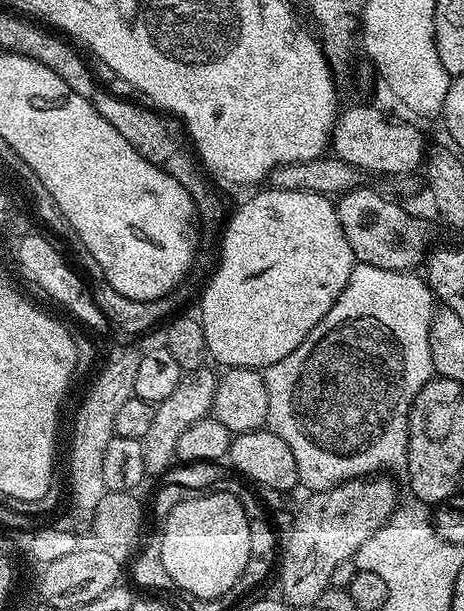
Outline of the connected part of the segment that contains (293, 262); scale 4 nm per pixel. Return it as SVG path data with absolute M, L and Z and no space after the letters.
M264 190L259 192L258 195L251 196L234 215L232 212L228 216L227 222L223 227L223 234L219 240L221 260L217 263L217 272L210 277L209 284L205 287L205 292L202 295L200 292L199 295L199 303L201 299L199 318L203 325L203 333L207 337L208 354L212 358L214 355L222 363L222 368L225 369L231 367L264 369L275 365L275 361L283 361L283 357L287 357L287 353L299 349L299 345L303 345L307 333L311 333L311 329L315 329L315 325L319 325L319 321L323 321L323 317L327 317L327 313L331 313L335 301L339 301L343 289L347 289L347 281L351 281L351 273L355 266L353 250L343 233L343 225L339 221L334 200L330 196L311 193L310 191Z

